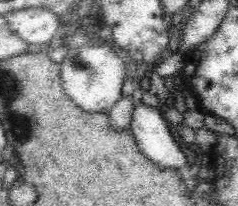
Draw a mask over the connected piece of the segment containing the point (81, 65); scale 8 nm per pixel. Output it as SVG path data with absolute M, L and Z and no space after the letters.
M98 43L92 47L69 48L66 59L60 64L64 92L73 103L88 113L109 113L123 99L122 88L129 80L126 65L114 54L111 45Z

